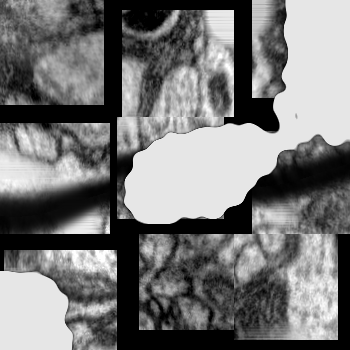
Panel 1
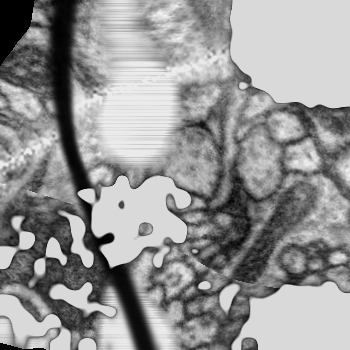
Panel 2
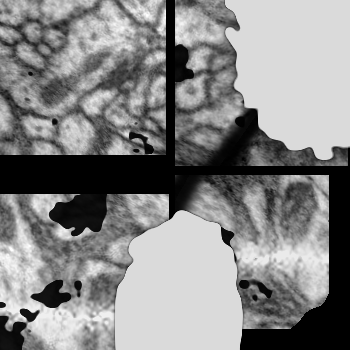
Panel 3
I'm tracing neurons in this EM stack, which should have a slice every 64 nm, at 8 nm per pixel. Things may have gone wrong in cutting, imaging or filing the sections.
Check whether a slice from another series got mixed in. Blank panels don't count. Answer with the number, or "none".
none

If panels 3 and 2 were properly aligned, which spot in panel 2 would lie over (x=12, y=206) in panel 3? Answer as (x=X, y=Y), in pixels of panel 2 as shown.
(x=311, y=113)

